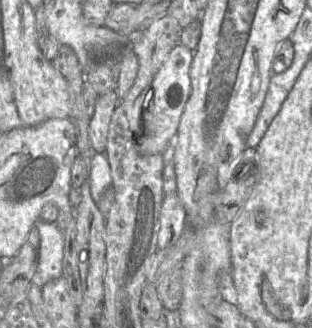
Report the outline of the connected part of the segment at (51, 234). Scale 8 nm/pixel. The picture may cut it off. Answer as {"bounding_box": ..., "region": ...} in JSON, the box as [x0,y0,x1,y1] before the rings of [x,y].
{"bounding_box":[32,219,64,287],"region":[[[39,219],[35,223],[40,236],[37,269],[32,283],[42,287],[51,280],[63,276],[64,233],[55,223]]]}

